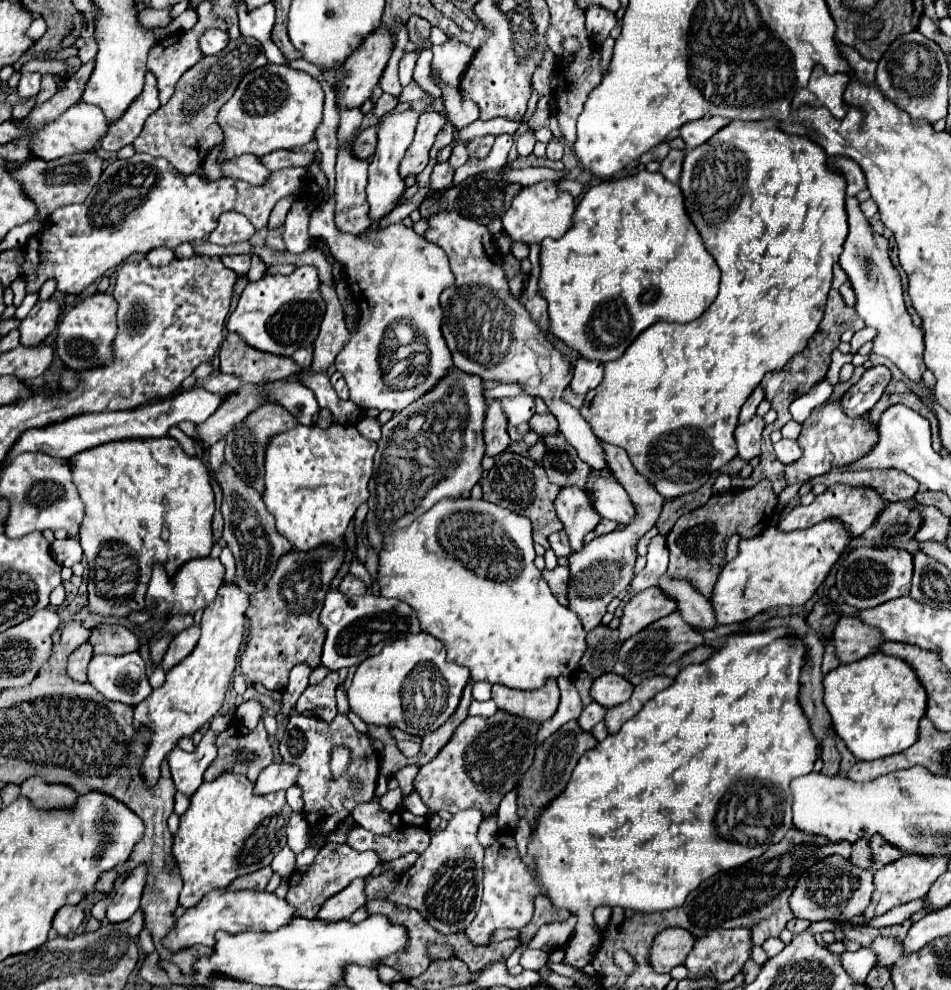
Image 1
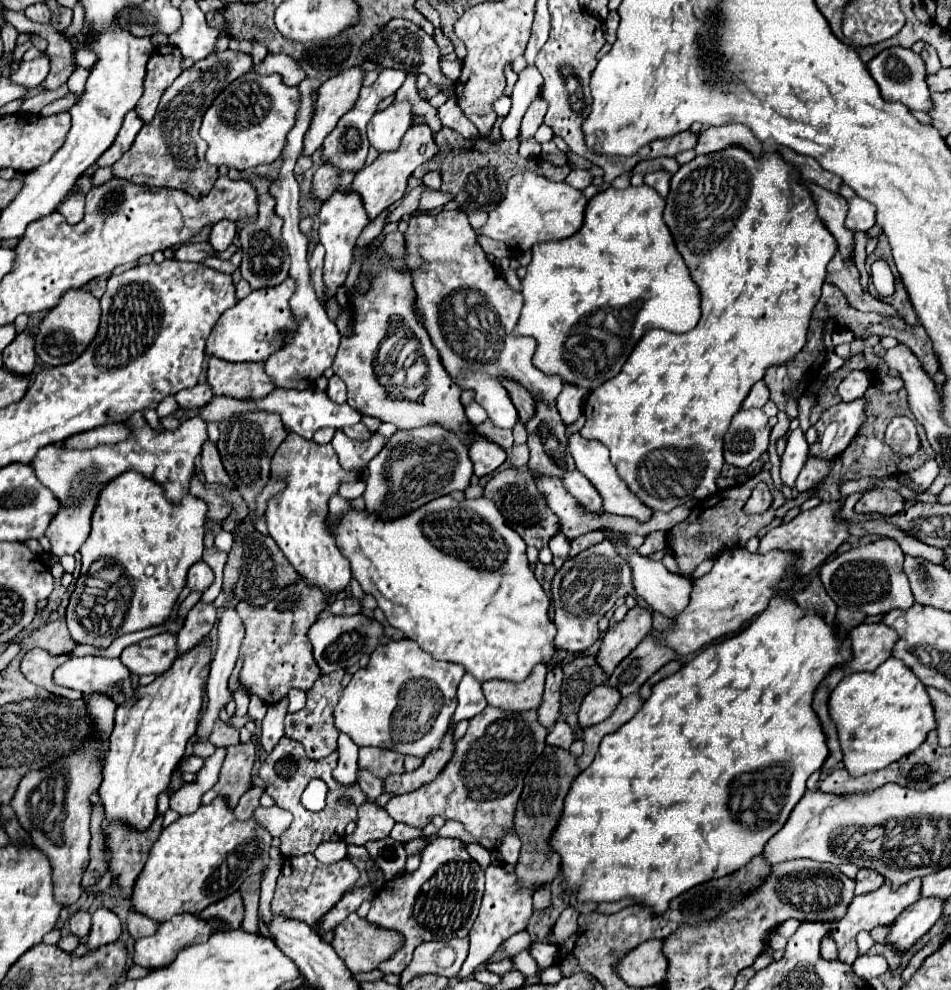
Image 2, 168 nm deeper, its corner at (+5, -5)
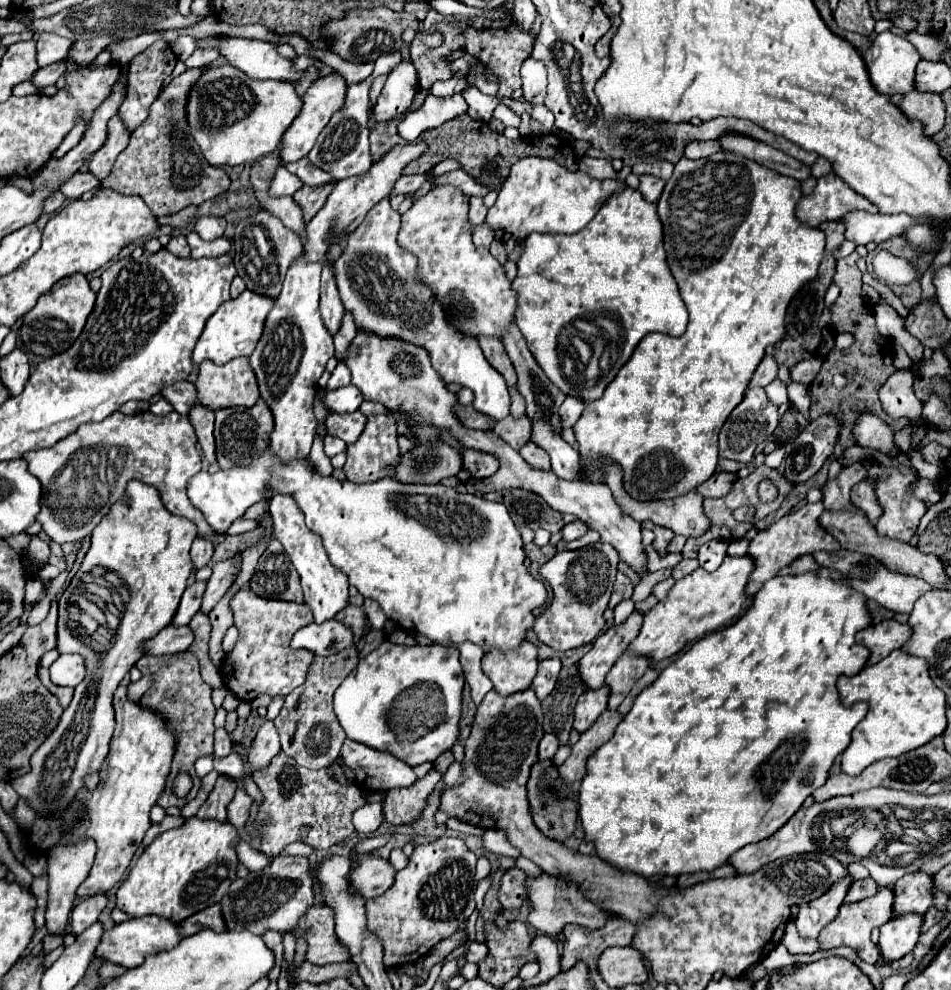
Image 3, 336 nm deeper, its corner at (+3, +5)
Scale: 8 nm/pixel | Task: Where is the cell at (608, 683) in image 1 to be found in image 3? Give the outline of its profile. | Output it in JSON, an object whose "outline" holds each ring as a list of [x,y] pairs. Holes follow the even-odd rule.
{"outline":[[[603,685],[599,689],[587,689],[575,705],[573,727],[579,733],[587,731],[595,723],[595,719],[607,709],[607,701],[609,701],[609,685]]]}

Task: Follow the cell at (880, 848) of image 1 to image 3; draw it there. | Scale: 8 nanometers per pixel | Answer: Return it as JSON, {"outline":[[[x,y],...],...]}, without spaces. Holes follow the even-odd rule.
{"outline":[[[867,877],[867,879],[863,879],[863,881],[853,881],[853,883],[851,883],[849,893],[845,895],[845,901],[847,901],[847,903],[851,903],[851,901],[861,901],[861,899],[871,897],[871,895],[875,895],[875,893],[877,893],[877,883],[875,883],[871,877]]]}

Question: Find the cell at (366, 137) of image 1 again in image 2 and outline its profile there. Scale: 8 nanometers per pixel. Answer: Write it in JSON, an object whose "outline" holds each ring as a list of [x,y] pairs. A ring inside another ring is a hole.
{"outline":[[[321,165],[315,175],[313,175],[313,187],[311,187],[311,199],[325,203],[335,191],[347,191],[351,181],[355,175],[351,173],[343,173],[339,175],[339,171],[331,171],[331,167]]]}

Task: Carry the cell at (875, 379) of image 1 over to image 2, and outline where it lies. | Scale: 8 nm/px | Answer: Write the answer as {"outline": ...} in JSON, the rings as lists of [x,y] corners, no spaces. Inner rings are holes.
{"outline":[[[855,399],[851,403],[839,403],[835,407],[823,411],[821,419],[815,425],[819,439],[813,445],[809,445],[809,457],[819,457],[825,461],[835,459],[839,453],[843,453],[847,449],[847,445],[851,443],[851,439],[855,437],[855,433],[859,431],[863,421],[865,421],[865,399]],[[831,423],[837,423],[835,439],[831,441],[829,449],[821,449],[823,431]]]}

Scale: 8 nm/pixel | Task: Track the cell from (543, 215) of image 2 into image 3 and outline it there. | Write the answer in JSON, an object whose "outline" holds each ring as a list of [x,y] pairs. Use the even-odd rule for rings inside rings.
{"outline":[[[525,157],[511,167],[507,181],[503,183],[495,205],[489,209],[485,223],[495,231],[495,239],[501,243],[513,239],[523,241],[529,233],[577,233],[599,211],[603,201],[625,185],[613,179],[591,179],[585,173],[569,171],[553,159]]]}

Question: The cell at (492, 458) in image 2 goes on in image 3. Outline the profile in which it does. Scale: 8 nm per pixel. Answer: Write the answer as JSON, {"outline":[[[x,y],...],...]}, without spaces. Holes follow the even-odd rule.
{"outline":[[[465,449],[463,467],[475,479],[485,479],[497,471],[497,457],[489,457],[487,453],[477,453],[477,449]]]}

